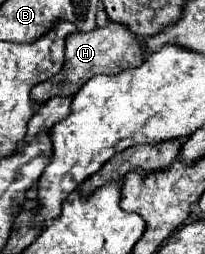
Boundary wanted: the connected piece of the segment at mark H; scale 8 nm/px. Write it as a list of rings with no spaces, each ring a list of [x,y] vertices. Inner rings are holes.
[[[107,21],[105,27],[95,27],[87,33],[71,33],[65,39],[65,63],[61,71],[49,81],[39,83],[33,89],[33,99],[45,103],[55,95],[75,95],[87,79],[97,73],[119,73],[121,69],[141,65],[145,59],[143,39],[129,31],[127,25],[117,21]]]

